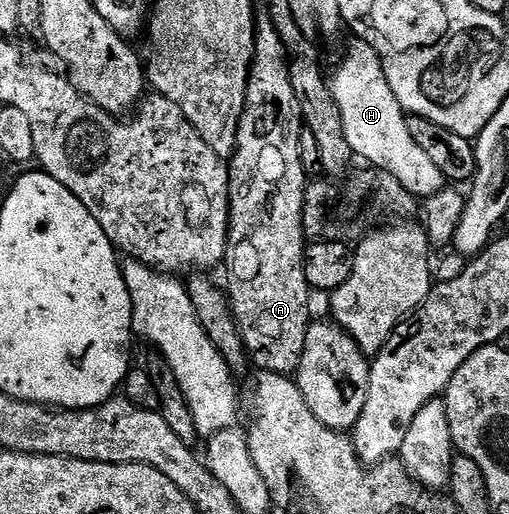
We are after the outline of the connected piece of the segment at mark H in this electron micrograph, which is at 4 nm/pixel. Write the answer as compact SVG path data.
M355 40L355 43L344 52L335 75L332 73L329 81L333 96L337 100L337 108L341 108L341 124L345 128L345 140L349 140L349 148L356 159L364 158L367 161L364 163L368 167L389 172L389 176L401 180L403 187L420 200L426 200L445 189L441 168L437 168L437 164L433 164L433 160L429 160L429 155L419 147L417 140L413 140L413 135L409 133L408 115L389 88L377 52L366 40Z

